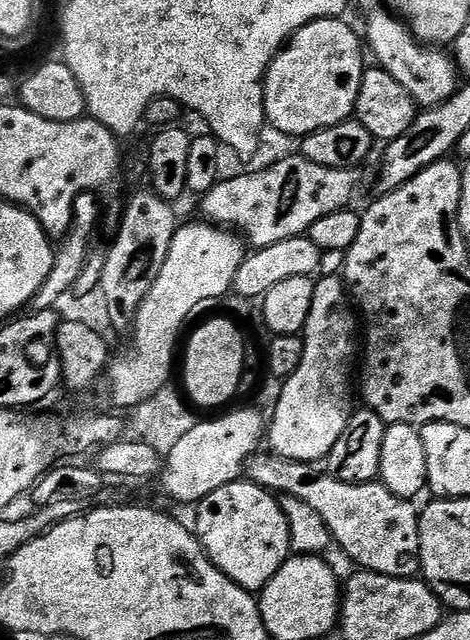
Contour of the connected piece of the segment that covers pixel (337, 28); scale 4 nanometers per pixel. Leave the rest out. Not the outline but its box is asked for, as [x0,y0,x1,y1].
[263,18,365,138]

